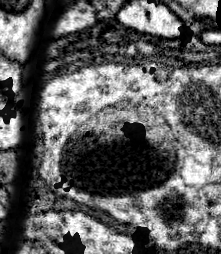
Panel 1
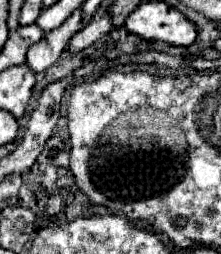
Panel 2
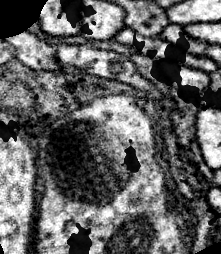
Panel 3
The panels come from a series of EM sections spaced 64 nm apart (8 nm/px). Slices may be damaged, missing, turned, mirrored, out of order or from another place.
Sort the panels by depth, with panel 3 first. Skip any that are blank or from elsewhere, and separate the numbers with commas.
3, 2, 1

